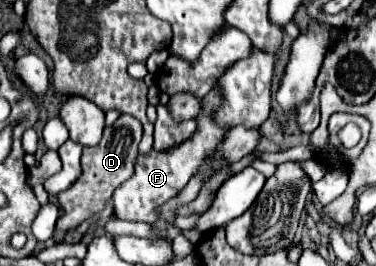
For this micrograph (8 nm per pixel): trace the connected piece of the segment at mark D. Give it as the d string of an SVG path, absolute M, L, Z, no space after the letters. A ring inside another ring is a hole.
M122 114L112 126L104 128L104 136L100 144L92 148L84 148L82 152L82 176L62 194L58 194L58 204L62 208L62 214L56 224L56 230L68 232L75 229L84 220L94 218L100 214L108 200L112 198L112 192L134 174L134 162L138 156L138 142L142 138L142 124L134 120L128 114Z

